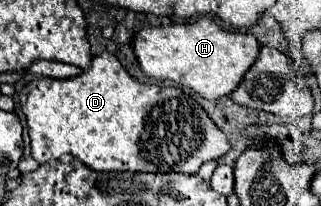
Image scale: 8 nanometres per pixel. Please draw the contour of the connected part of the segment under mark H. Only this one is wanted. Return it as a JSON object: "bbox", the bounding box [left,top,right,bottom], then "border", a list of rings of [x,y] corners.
{"bbox":[134,16,260,100],"border":[[[200,16],[194,22],[142,28],[134,36],[134,52],[146,76],[174,80],[192,88],[202,98],[220,100],[234,92],[246,70],[258,60],[260,42],[252,34],[226,32],[212,18]]]}

